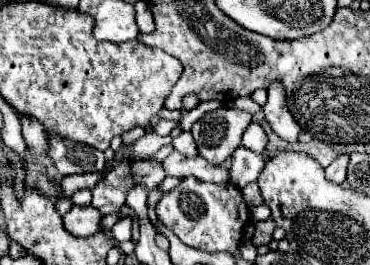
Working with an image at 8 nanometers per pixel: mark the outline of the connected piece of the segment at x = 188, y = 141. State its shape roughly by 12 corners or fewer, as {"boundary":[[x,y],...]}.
{"boundary":[[190,131],[176,135],[172,145],[186,157],[194,157],[196,143]]}

